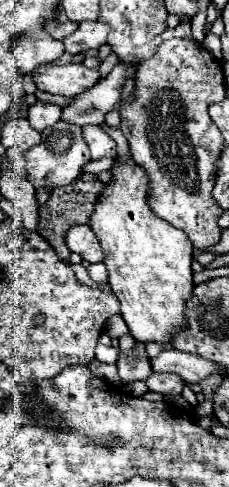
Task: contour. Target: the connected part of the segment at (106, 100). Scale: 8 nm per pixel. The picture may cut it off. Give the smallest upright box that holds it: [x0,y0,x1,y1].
[62,64,126,126]

